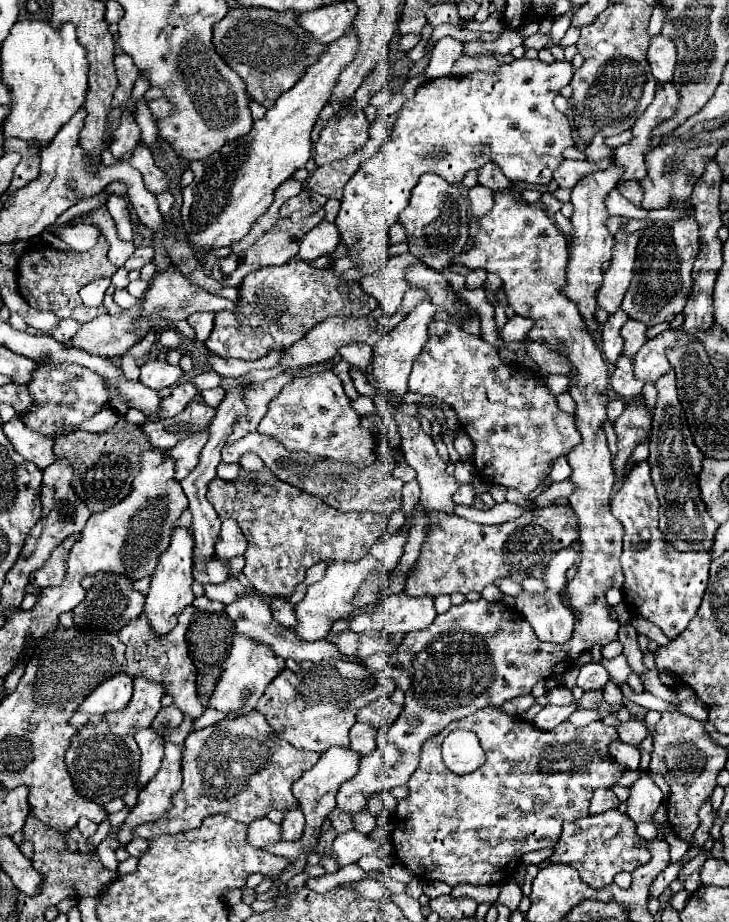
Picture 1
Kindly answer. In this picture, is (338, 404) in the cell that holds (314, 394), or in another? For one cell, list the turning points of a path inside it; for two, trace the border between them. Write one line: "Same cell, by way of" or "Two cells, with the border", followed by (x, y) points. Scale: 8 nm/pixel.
Same cell, by way of (326, 402)

